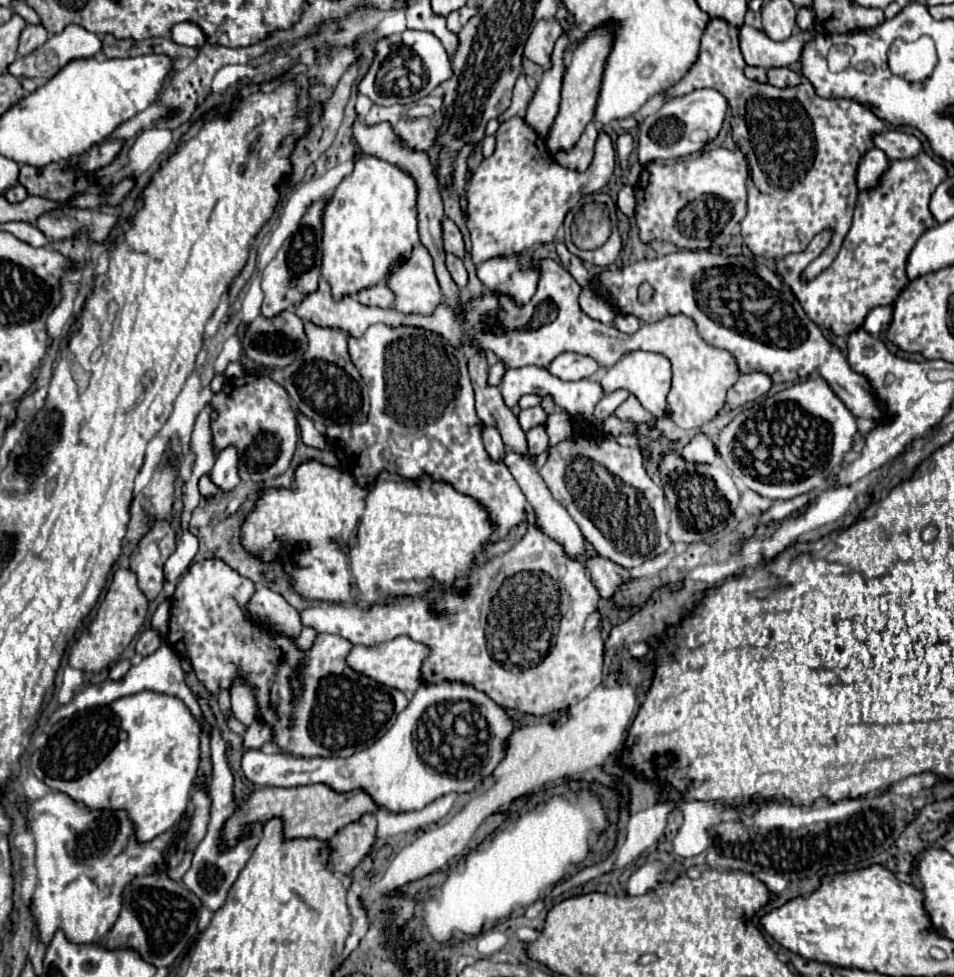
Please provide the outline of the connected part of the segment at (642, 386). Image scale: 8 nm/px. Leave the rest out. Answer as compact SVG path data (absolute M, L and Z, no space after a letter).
M630 352L624 354L600 380L604 392L616 392L620 388L628 390L632 396L636 396L646 410L656 414L658 418L666 414L666 396L670 392L672 374L670 374L670 362L660 354L648 354L648 352Z

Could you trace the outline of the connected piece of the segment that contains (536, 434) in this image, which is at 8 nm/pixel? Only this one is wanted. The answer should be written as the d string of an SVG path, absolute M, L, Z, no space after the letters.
M536 426L532 428L528 434L528 450L530 450L530 456L538 456L546 446L548 446L548 434L546 434L546 428L544 426Z

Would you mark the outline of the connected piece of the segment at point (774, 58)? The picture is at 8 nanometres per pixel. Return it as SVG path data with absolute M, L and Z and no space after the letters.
M744 24L740 28L740 48L748 66L762 66L766 70L774 66L786 68L800 58L804 42L808 42L812 36L814 32L798 32L788 40L776 42L770 40L764 32Z

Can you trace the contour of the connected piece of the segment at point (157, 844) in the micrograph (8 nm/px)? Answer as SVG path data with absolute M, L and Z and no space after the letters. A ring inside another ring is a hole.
M50 792L44 798L26 798L28 805L22 812L36 840L40 880L32 898L38 940L48 946L52 936L62 930L74 944L100 944L118 920L124 886L136 876L166 870L164 856L176 838L178 826L148 844L138 844L126 812L88 812L88 808L60 792ZM126 848L128 856L122 856Z

